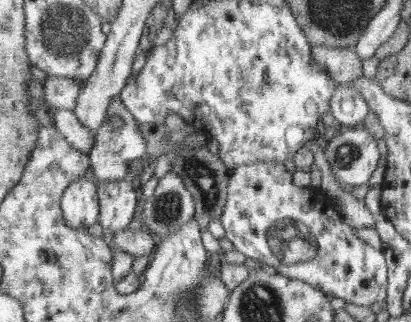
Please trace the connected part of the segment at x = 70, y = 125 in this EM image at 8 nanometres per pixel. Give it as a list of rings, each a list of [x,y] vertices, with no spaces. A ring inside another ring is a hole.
[[[56,109],[54,114],[54,126],[61,132],[62,136],[70,141],[70,144],[87,156],[90,156],[95,148],[97,132],[90,130],[84,126],[81,120],[78,119],[77,113],[69,109]]]

